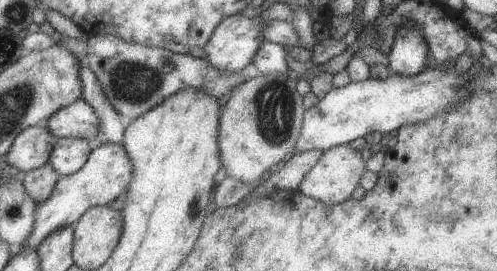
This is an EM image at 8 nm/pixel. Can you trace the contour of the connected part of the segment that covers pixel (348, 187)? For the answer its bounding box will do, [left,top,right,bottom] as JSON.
[297,145,366,205]

